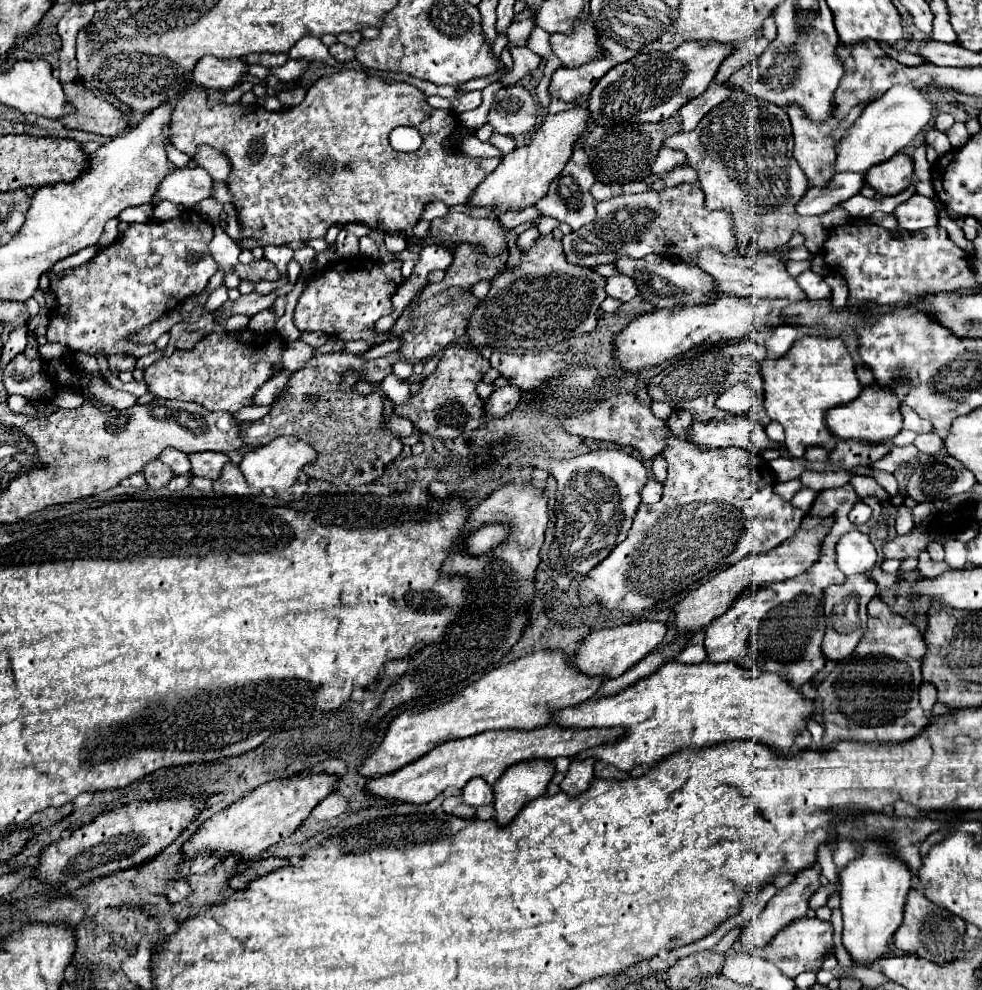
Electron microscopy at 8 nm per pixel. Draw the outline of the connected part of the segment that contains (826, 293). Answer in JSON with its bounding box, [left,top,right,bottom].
[797,270,831,300]

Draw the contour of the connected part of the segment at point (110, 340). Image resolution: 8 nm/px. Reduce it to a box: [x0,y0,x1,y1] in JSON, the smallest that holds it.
[47,210,217,356]

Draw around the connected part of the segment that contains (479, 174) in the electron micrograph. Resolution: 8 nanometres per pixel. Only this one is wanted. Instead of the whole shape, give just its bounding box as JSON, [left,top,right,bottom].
[171,70,499,250]

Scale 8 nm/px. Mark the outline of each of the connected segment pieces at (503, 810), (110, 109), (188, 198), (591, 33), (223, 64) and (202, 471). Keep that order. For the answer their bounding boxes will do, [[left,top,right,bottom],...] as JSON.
[[493,760,553,826],[59,82,127,136],[151,168,213,208],[549,12,603,68],[193,56,247,90],[189,452,229,480]]

